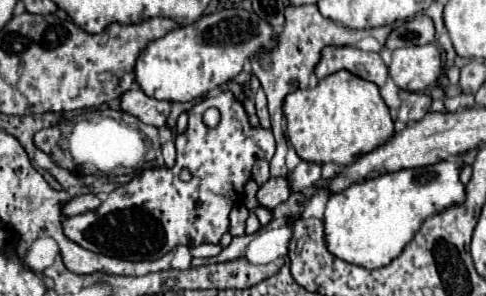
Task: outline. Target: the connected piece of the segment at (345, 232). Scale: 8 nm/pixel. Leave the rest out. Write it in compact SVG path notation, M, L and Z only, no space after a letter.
M439 161L431 165L431 179L419 169L385 173L363 183L353 183L337 195L329 195L325 209L327 247L339 259L377 269L389 265L419 231L421 223L465 201L465 185L459 179L463 163Z

